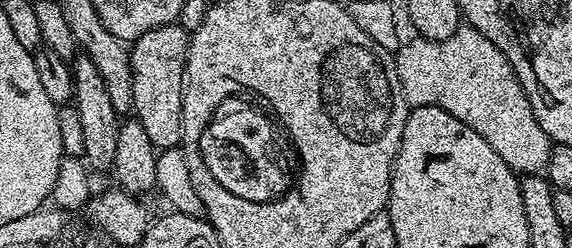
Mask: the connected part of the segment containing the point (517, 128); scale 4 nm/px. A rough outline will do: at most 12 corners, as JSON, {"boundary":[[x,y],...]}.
{"boundary":[[470,26],[394,53],[411,108],[477,130],[516,174],[553,141],[510,62]]}

